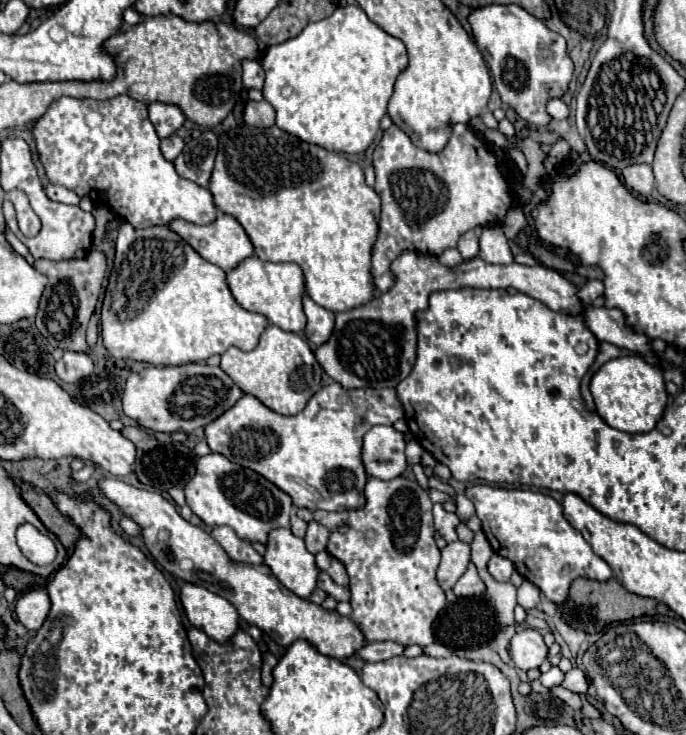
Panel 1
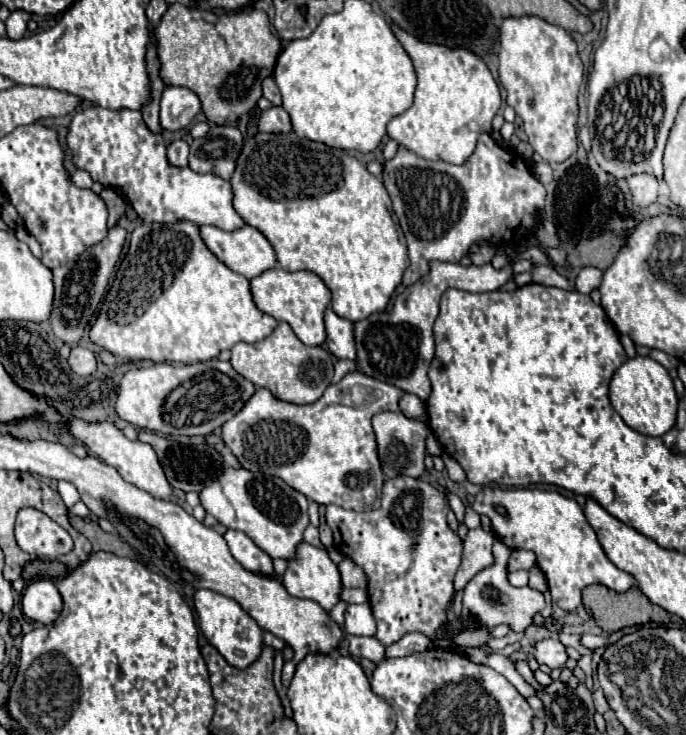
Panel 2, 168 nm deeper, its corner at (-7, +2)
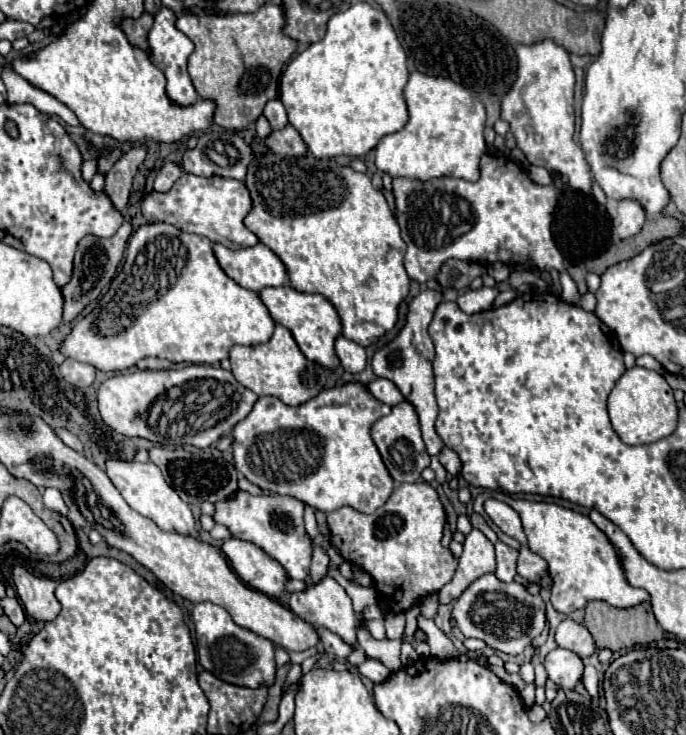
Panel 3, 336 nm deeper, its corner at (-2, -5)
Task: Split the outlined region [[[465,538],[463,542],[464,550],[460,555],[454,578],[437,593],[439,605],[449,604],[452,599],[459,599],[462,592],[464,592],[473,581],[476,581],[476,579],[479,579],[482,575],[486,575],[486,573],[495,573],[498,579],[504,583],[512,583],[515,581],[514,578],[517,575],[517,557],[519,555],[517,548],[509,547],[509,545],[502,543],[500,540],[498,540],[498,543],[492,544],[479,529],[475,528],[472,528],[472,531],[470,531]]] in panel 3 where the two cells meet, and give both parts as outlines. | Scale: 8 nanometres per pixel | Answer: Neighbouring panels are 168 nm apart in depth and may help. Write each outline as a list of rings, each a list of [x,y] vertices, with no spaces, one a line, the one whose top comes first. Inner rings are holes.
[[[472,528],[465,538],[464,550],[460,555],[454,578],[437,593],[439,605],[449,604],[452,599],[459,599],[473,581],[486,573],[496,572],[495,544],[475,528]]]
[[[498,540],[495,544],[495,561],[497,569],[495,575],[504,583],[514,582],[517,575],[517,557],[519,550],[514,547],[509,547],[506,543]]]

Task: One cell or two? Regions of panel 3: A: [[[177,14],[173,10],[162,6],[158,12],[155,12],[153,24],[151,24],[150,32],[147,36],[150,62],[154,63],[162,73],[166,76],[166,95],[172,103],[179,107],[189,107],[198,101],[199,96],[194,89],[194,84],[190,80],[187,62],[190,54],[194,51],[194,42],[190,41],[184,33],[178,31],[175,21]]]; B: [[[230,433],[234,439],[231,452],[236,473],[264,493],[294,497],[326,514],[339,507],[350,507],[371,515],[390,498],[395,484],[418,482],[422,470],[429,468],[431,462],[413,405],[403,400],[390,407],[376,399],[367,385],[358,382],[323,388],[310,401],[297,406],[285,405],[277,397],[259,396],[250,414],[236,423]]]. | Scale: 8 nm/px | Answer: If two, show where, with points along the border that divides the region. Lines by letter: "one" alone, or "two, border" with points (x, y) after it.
A: one
B: two, border (392, 407), (388, 414), (380, 416), (370, 426), (370, 435), (383, 465), (394, 484)

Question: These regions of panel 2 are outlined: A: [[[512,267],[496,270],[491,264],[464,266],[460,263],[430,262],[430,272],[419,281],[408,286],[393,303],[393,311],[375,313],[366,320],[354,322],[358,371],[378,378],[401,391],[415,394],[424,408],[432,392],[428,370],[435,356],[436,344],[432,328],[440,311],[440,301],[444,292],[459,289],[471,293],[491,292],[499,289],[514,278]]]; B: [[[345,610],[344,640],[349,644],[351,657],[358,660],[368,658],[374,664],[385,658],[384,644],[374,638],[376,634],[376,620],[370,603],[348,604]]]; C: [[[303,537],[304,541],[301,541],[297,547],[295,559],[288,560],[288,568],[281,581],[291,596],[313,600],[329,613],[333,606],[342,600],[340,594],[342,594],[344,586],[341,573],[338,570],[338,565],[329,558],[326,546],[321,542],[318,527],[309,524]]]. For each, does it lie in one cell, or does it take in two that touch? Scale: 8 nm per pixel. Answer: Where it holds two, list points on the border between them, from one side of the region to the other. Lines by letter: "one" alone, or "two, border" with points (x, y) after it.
A: one
B: two, border (345, 634), (359, 635), (373, 636)
C: two, border (303, 541), (315, 546), (326, 550)

